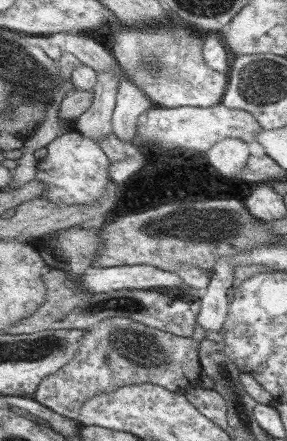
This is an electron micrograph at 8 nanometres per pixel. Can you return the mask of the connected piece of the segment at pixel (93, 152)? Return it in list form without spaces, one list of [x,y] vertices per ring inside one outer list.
[[[70,131],[70,133],[62,133],[56,139],[52,139],[46,147],[46,157],[44,161],[38,161],[38,173],[40,173],[40,183],[44,183],[46,193],[42,193],[42,197],[46,197],[52,203],[90,203],[96,197],[102,197],[106,193],[106,183],[110,181],[106,169],[110,159],[102,153],[102,149],[88,139],[82,133]]]

